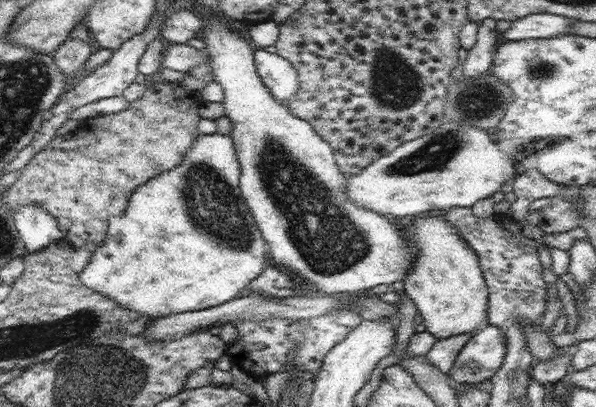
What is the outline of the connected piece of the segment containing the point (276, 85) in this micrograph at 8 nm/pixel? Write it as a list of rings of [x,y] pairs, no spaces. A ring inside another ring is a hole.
[[[255,47],[258,75],[270,93],[280,102],[288,103],[298,92],[298,72],[284,57]]]

